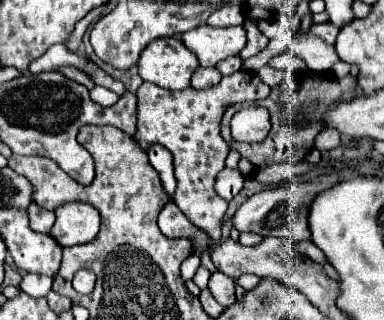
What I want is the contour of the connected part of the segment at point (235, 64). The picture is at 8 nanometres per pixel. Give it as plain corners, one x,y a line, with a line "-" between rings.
231,56
231,58
221,60
221,62
217,64
217,70
219,70
223,76
227,76
227,74
233,74
233,72
241,70
241,66
243,66
243,60
241,60
239,56

